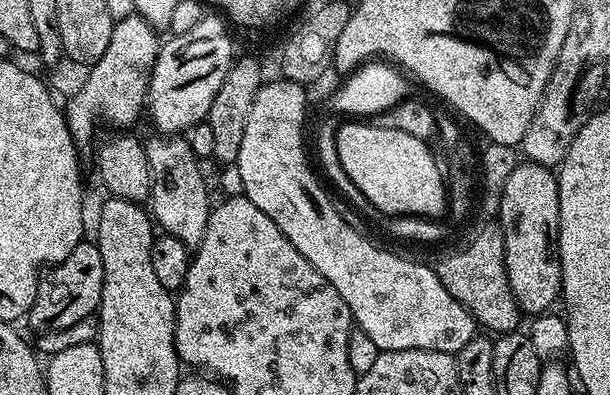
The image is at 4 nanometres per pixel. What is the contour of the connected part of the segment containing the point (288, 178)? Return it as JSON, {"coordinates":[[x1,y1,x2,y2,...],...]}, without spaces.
{"coordinates":[[264,81,263,85,255,94,253,108,249,108,249,120,245,120,245,137,241,140,241,152,239,153,238,167,241,172,241,184,243,185,242,197,249,199,341,292,341,300,351,309,351,317,354,325,373,340,379,351,384,350,440,350,452,356,458,355,469,340,477,337,477,323,470,310,466,310,459,301,441,284,438,273,411,258,402,258,391,250,382,250,374,246,365,235,359,230,354,230,349,223,343,219,343,214,331,203,327,195,328,187,322,186,320,175,311,171,307,163,307,150,303,147,303,121,307,118,307,94,302,85,298,82]]}

